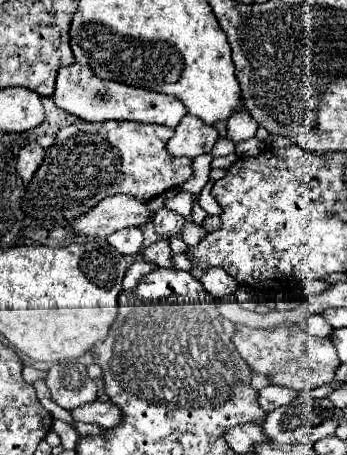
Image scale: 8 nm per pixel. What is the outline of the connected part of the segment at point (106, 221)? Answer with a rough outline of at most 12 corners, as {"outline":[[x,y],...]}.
{"outline":[[118,193],[76,219],[78,237],[142,227],[148,203]]}

